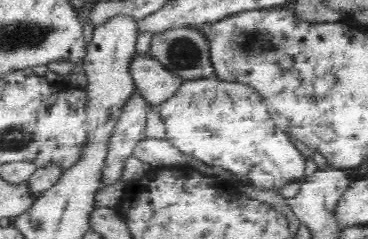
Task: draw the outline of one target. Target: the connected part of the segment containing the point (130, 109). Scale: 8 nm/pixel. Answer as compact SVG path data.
M134 90L133 96L124 106L122 115L110 136L101 188L112 186L120 180L124 159L133 154L134 145L140 139L146 138L144 125L146 125L146 115L150 109L152 107L138 94L138 90Z

